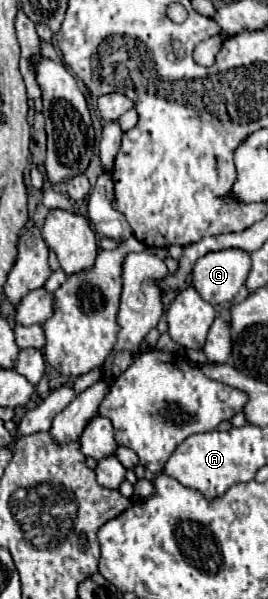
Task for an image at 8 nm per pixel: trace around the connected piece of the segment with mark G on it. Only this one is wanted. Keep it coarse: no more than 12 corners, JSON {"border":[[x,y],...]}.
{"border":[[240,250],[202,256],[192,286],[212,306],[230,302],[250,272]]}

